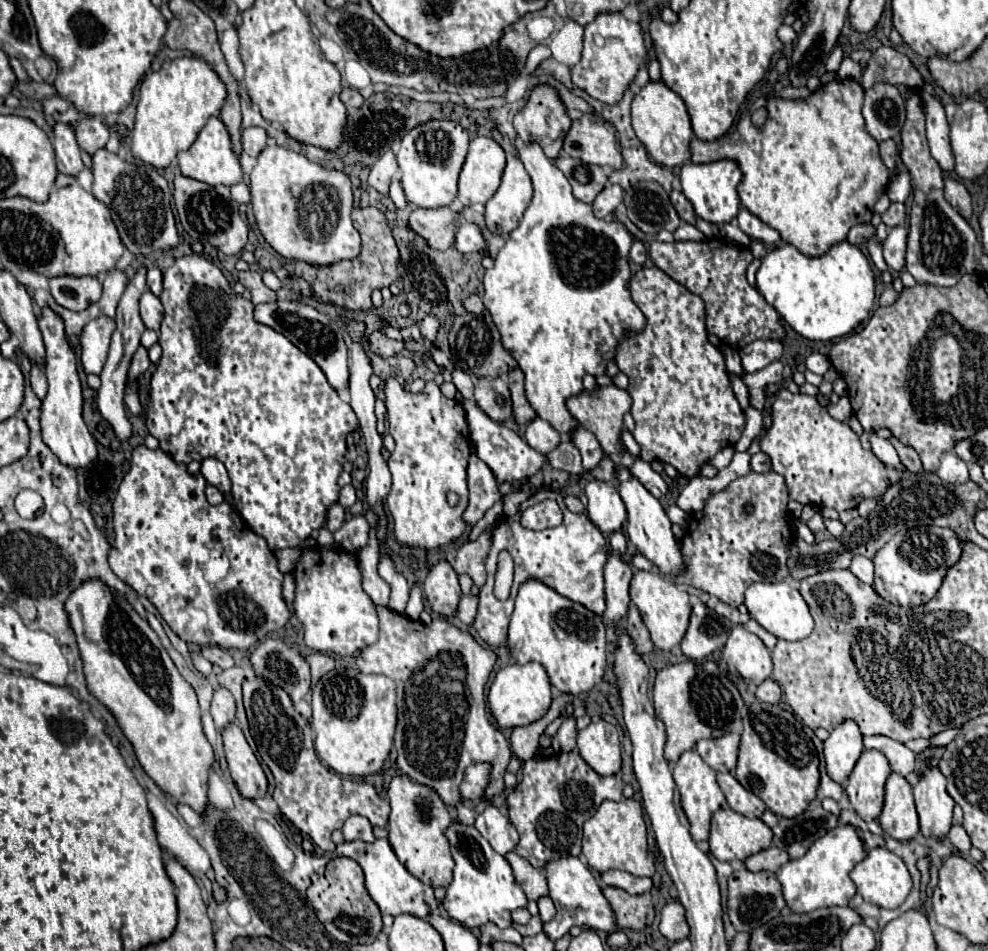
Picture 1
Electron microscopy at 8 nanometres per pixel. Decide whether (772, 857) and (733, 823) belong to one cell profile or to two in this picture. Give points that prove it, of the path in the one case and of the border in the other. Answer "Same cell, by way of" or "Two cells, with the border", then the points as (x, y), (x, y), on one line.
Two cells, with the border (741, 864), (750, 855), (755, 855), (773, 846)

